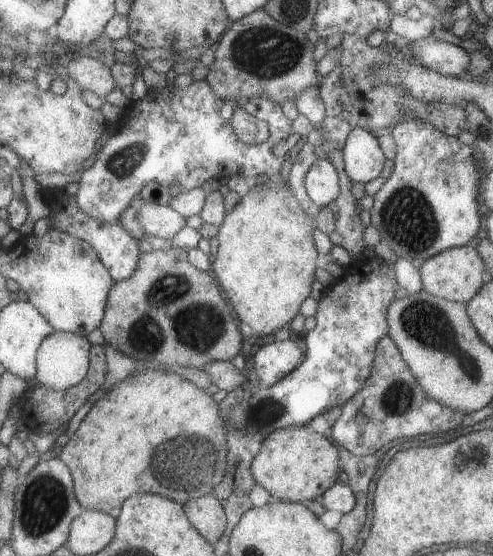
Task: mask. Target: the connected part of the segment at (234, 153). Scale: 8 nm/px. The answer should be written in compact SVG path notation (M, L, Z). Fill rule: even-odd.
M207 80L194 81L184 90L168 86L163 89L148 88L142 100L136 100L124 108L122 118L118 133L106 141L106 144L98 151L94 164L80 175L80 189L74 195L78 201L78 207L100 223L116 223L120 220L124 211L131 207L134 197L139 196L150 181L165 187L178 184L182 190L192 190L202 187L208 179L214 178L223 183L230 183L237 177L243 177L248 181L264 174L275 178L277 173L282 171L283 161L274 153L274 147L280 141L291 142L295 138L292 121L286 117L280 103L266 97L246 97L242 102L238 99L230 103L230 101L220 99ZM241 105L248 113L268 123L271 135L266 143L246 145L236 134L232 119L236 114L236 109Z

